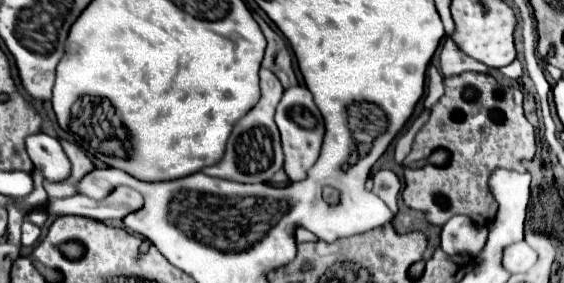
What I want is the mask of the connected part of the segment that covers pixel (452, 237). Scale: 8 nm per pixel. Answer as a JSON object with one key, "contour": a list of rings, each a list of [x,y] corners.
{"contour":[[[465,215],[451,217],[441,231],[441,249],[447,255],[479,255],[487,241],[487,227],[475,225]]]}

